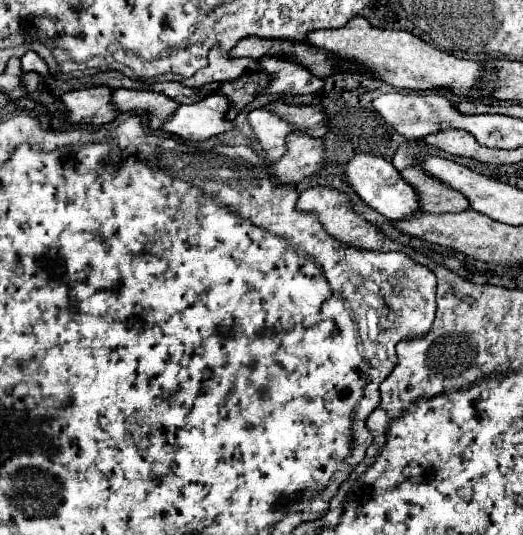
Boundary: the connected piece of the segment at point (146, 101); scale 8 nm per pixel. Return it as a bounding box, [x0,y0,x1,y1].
[111,89,179,131]

